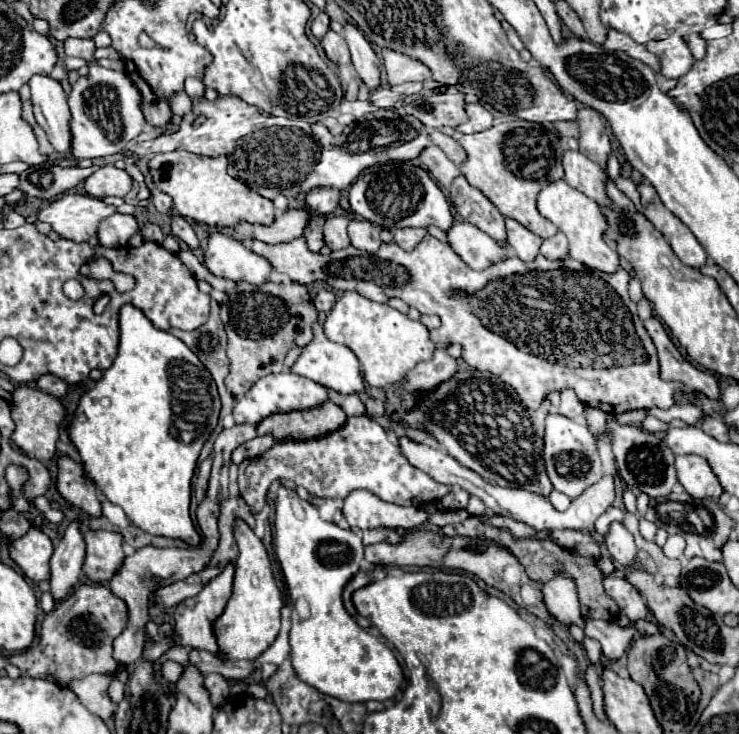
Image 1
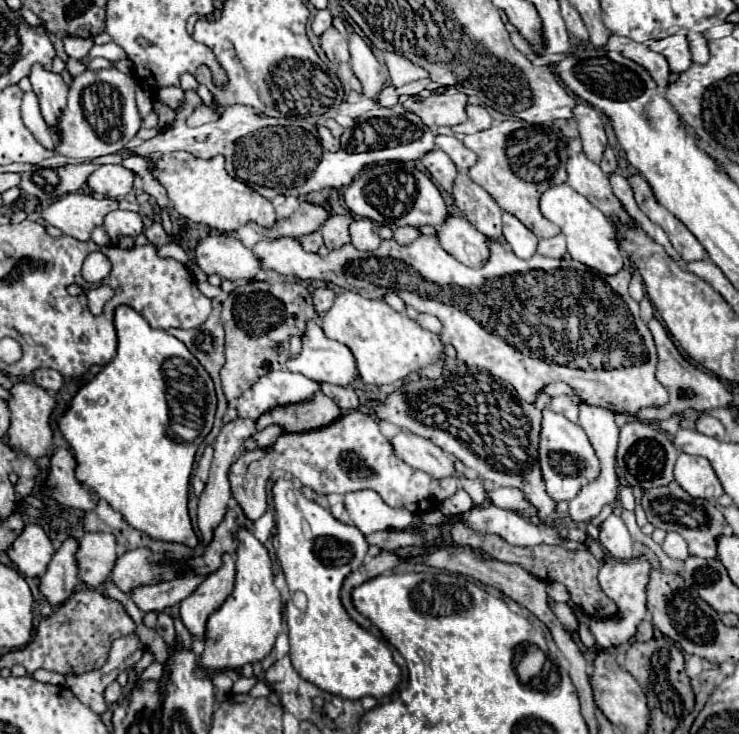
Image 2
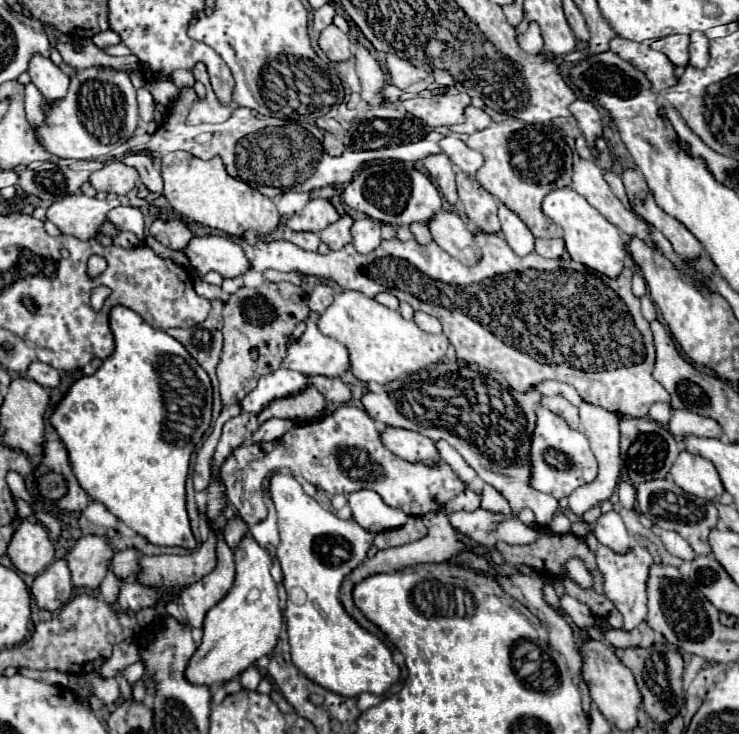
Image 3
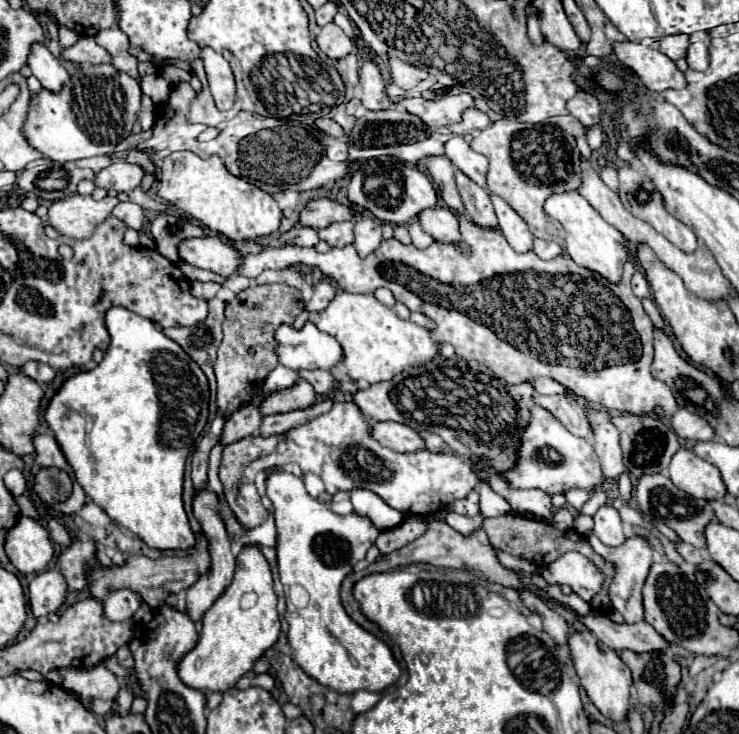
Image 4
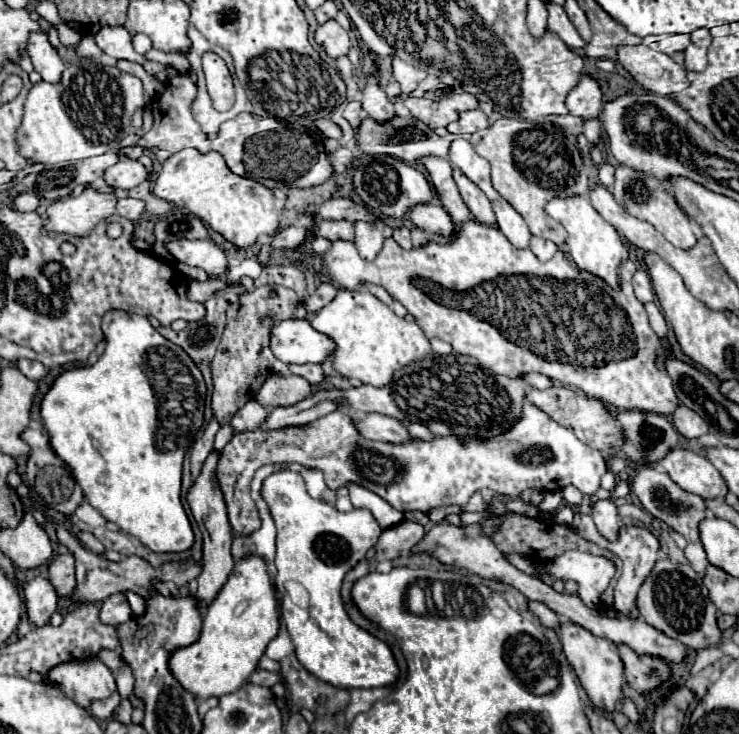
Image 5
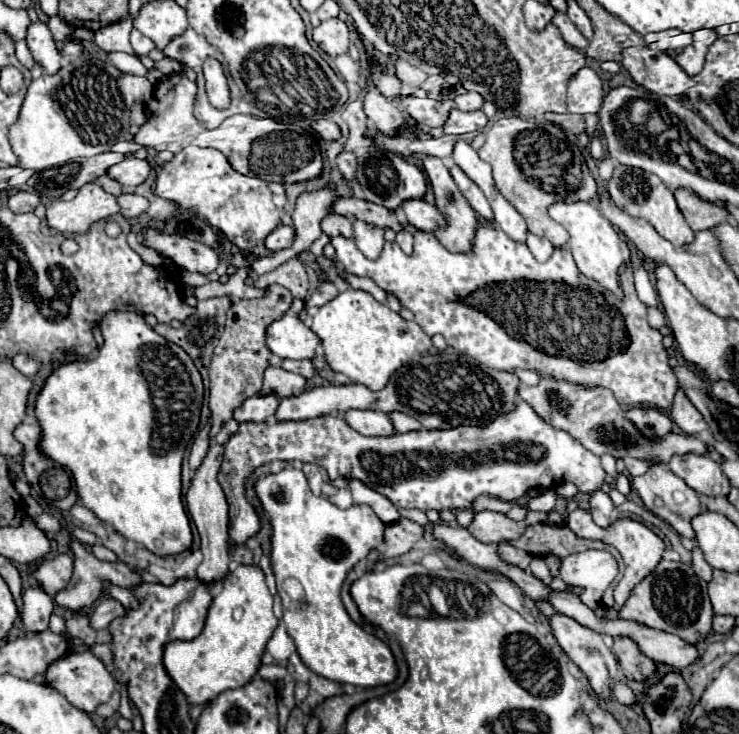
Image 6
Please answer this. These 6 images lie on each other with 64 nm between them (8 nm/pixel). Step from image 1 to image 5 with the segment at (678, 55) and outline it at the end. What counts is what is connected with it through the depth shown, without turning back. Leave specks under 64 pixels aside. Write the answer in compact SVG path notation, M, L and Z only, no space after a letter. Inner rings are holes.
M690 34L648 35L643 38L642 43L658 52L672 56L674 52L684 52L686 46L691 43L691 39Z

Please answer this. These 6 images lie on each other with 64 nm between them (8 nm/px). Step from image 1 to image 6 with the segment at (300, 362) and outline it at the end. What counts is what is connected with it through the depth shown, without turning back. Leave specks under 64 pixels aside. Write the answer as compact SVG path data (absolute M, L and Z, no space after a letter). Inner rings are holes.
M290 312L268 326L266 344L278 358L314 360L320 338L306 328L296 314Z

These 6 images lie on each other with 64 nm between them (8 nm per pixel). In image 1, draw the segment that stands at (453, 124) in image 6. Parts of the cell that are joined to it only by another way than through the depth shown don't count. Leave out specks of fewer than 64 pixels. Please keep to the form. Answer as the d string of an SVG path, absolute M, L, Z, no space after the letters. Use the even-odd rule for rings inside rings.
M466 104L466 114L468 114L470 120L456 128L462 134L482 132L482 130L486 130L486 128L490 128L494 124L494 116L482 104Z

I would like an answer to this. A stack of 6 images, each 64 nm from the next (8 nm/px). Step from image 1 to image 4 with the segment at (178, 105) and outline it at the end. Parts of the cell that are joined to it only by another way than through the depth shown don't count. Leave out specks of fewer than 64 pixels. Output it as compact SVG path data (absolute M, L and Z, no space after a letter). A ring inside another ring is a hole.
M160 74L142 78L142 92L148 94L156 104L164 104L172 92L172 84L166 82Z

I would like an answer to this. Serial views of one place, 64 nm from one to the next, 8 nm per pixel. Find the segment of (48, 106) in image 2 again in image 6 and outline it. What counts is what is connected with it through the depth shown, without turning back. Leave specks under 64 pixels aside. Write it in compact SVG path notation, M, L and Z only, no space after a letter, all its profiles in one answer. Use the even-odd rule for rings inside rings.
M34 22L28 28L28 36L26 36L28 48L34 56L34 62L42 66L44 74L56 74L62 68L62 56L56 50L56 44L52 40L52 34L48 30L48 26L44 22Z

